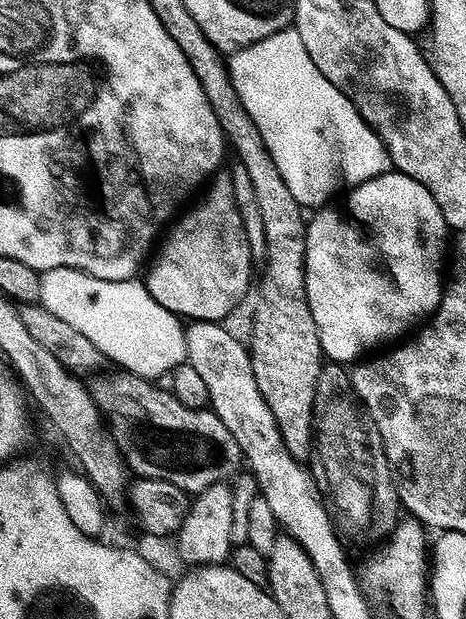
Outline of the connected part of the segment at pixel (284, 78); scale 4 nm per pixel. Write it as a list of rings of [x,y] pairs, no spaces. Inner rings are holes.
[[[293,28],[276,29],[252,46],[244,50],[234,51],[229,58],[229,69],[233,88],[237,88],[237,96],[241,104],[245,104],[245,112],[253,116],[253,124],[261,132],[261,140],[265,140],[265,148],[269,148],[269,156],[277,164],[277,172],[281,172],[281,180],[293,192],[293,200],[297,200],[304,208],[323,208],[338,190],[360,186],[378,174],[388,173],[391,157],[371,125],[359,115],[351,99],[344,94],[321,72],[313,60],[309,60],[309,52],[305,52],[305,44]]]

